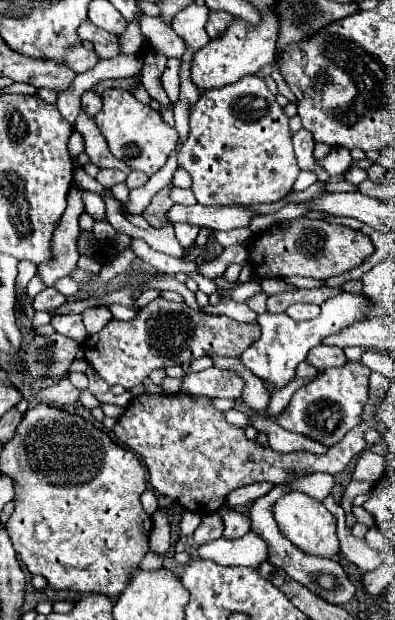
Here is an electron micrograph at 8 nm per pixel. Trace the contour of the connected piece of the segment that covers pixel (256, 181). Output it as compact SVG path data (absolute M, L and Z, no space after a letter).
M247 75L231 85L203 91L189 121L191 133L179 149L179 167L191 175L191 189L201 205L277 203L291 191L299 169L293 155L289 117L285 117L283 109L275 101L275 95L267 89L261 77Z

